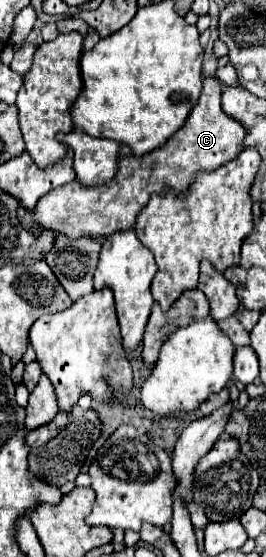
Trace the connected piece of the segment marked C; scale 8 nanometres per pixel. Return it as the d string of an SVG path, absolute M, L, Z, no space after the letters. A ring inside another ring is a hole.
M206 77L196 107L188 115L184 127L178 129L166 141L166 145L138 157L138 163L134 155L122 157L118 165L118 173L110 183L102 187L86 189L84 185L72 181L68 185L54 189L52 193L42 197L32 211L16 209L18 221L28 231L48 229L54 233L64 233L66 237L72 239L78 237L100 239L114 231L134 229L136 217L148 203L150 193L160 193L166 189L174 193L182 193L190 185L190 181L194 181L196 173L214 171L220 165L232 161L242 151L242 133L244 133L242 125L230 121L226 113L222 113L220 97L222 97L220 79Z

